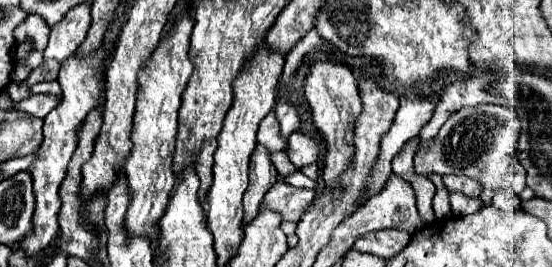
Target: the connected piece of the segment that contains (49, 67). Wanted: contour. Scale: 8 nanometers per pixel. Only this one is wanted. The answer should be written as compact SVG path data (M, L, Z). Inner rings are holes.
M43 61L37 69L33 69L33 73L29 75L29 79L25 81L27 85L35 85L41 81L55 81L57 79L57 61Z

